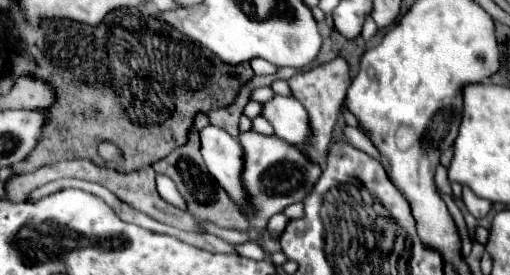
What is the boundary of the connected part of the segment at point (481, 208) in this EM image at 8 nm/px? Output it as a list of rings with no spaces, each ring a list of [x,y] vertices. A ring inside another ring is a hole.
[[[463,186],[462,200],[468,211],[478,219],[485,217],[492,208],[490,201],[476,196],[468,186]]]

